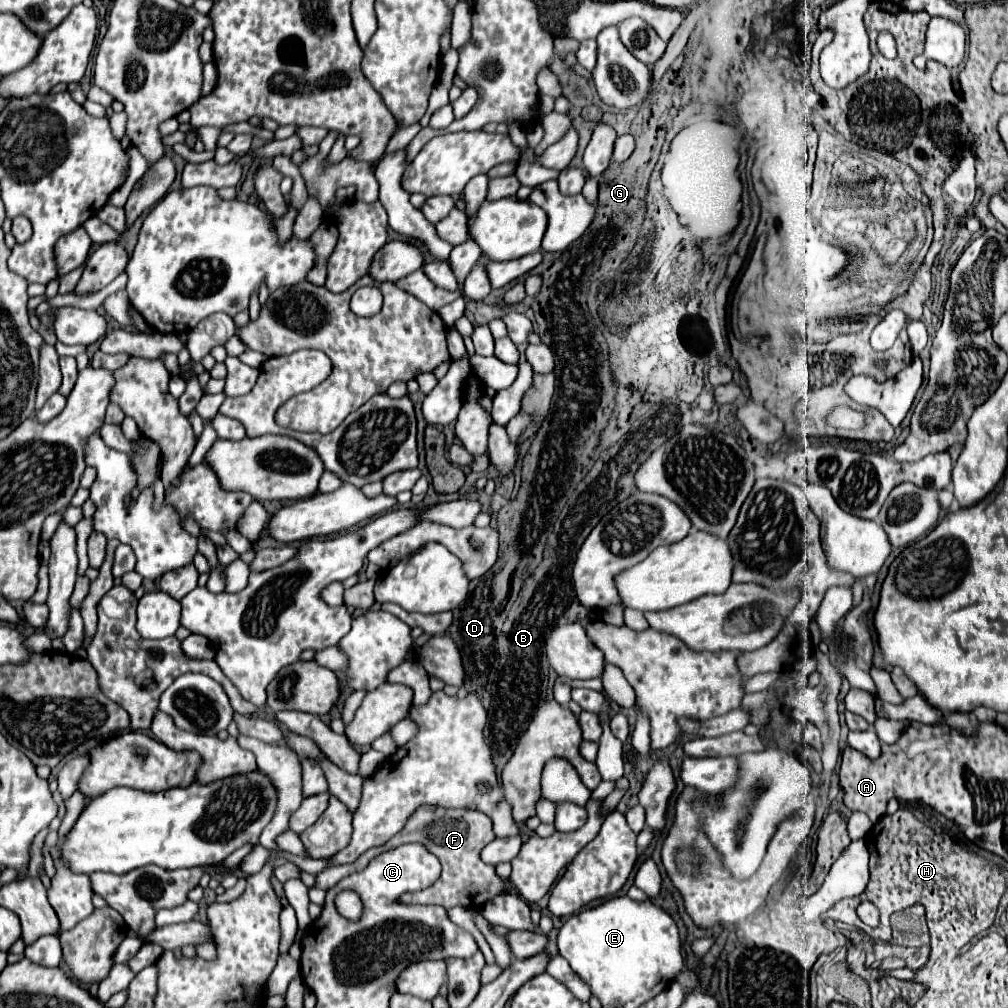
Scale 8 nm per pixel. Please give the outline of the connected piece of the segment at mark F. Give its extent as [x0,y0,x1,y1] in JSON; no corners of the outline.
[315,806,511,910]

